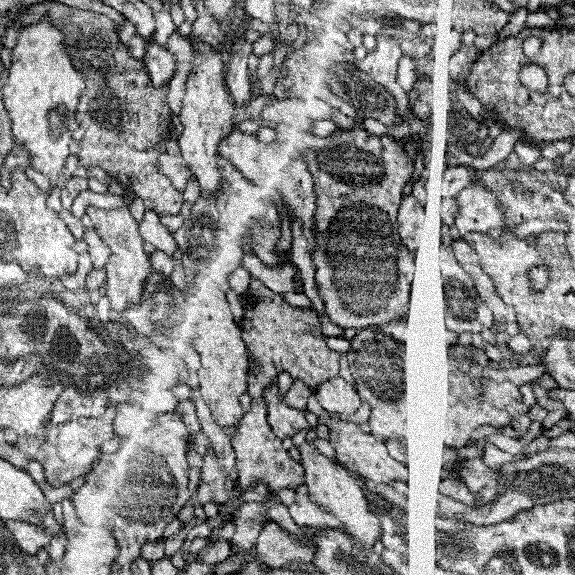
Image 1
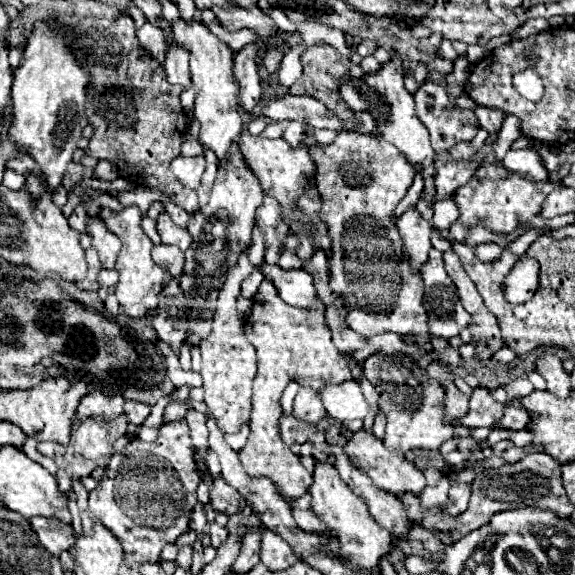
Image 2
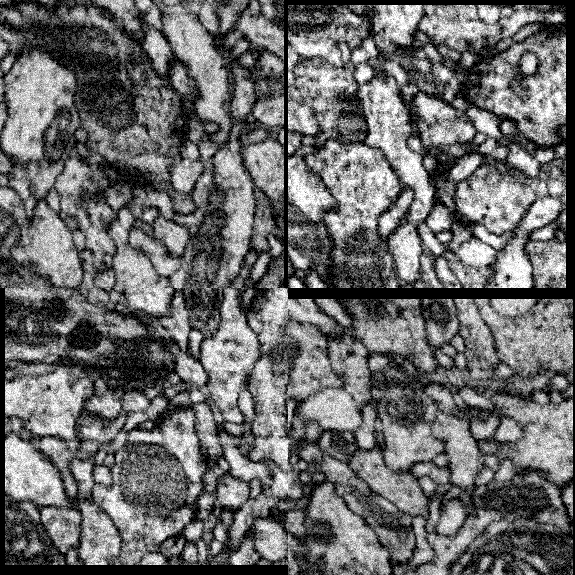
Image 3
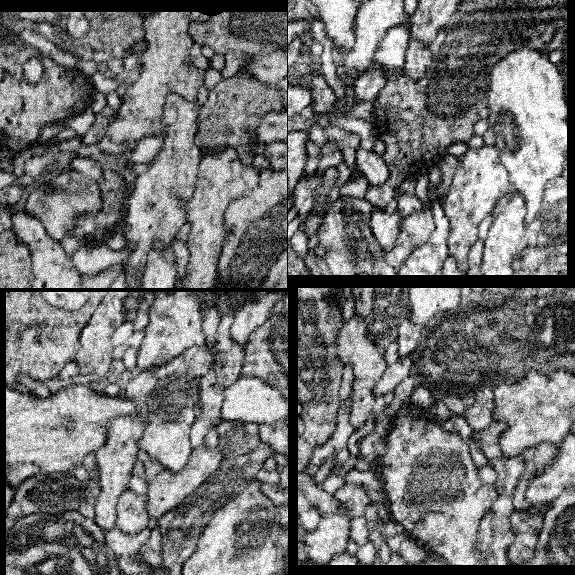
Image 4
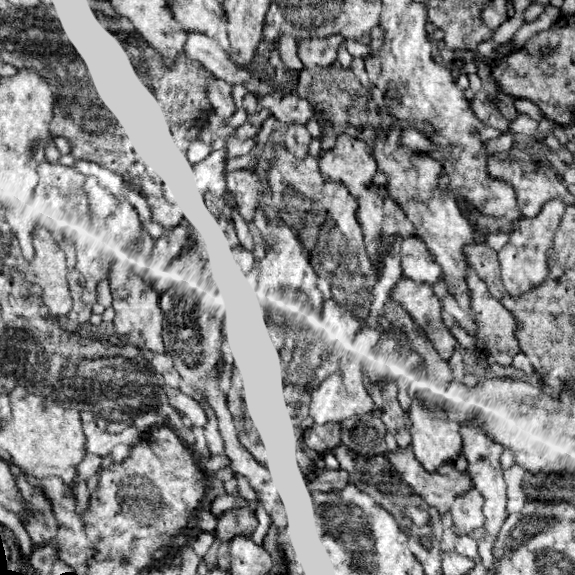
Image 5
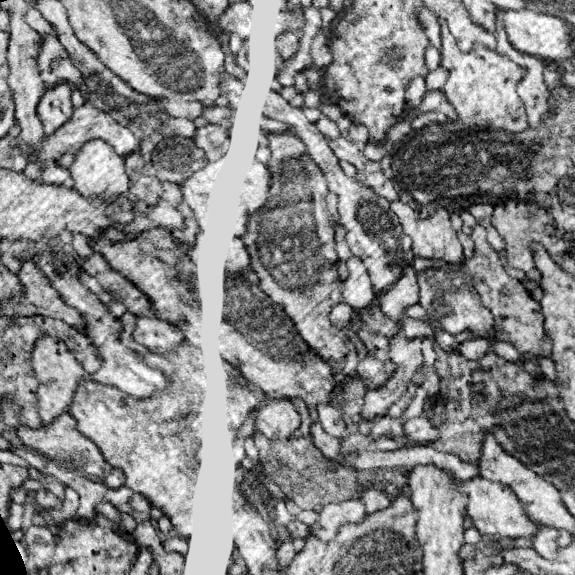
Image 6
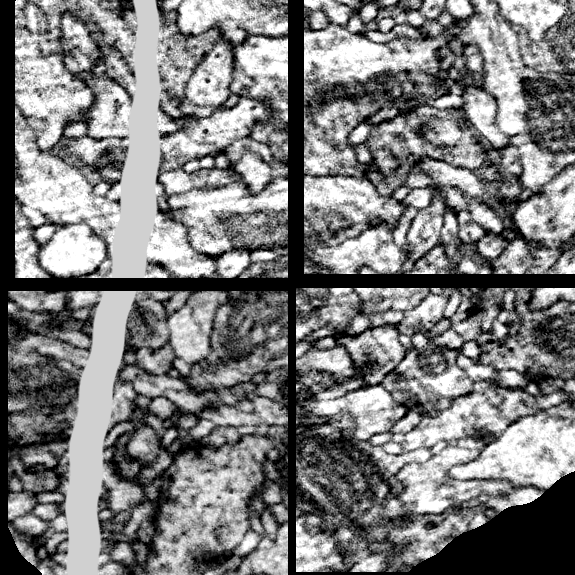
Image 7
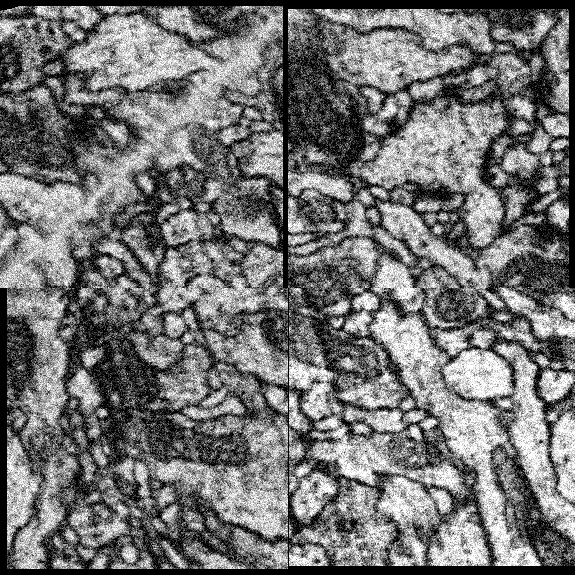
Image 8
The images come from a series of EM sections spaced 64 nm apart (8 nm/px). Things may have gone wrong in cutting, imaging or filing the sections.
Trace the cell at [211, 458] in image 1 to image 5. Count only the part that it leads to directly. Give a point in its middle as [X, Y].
[238, 521]

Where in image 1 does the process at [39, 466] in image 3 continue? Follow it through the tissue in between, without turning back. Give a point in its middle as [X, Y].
[15, 496]

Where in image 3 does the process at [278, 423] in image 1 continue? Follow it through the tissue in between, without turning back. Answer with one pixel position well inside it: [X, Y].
[394, 529]

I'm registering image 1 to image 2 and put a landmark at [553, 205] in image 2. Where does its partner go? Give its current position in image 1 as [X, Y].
[564, 200]

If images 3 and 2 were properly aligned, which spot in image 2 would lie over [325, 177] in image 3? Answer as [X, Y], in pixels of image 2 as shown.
[334, 173]

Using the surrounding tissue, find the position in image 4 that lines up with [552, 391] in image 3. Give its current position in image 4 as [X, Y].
[25, 384]

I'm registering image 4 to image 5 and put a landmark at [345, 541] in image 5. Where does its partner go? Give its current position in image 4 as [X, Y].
[256, 548]

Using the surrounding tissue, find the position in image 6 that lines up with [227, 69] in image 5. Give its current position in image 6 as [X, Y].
[436, 461]

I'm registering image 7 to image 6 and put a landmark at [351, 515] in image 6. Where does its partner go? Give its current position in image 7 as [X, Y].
[501, 135]

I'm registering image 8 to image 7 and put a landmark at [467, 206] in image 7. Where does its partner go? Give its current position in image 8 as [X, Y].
[125, 299]

